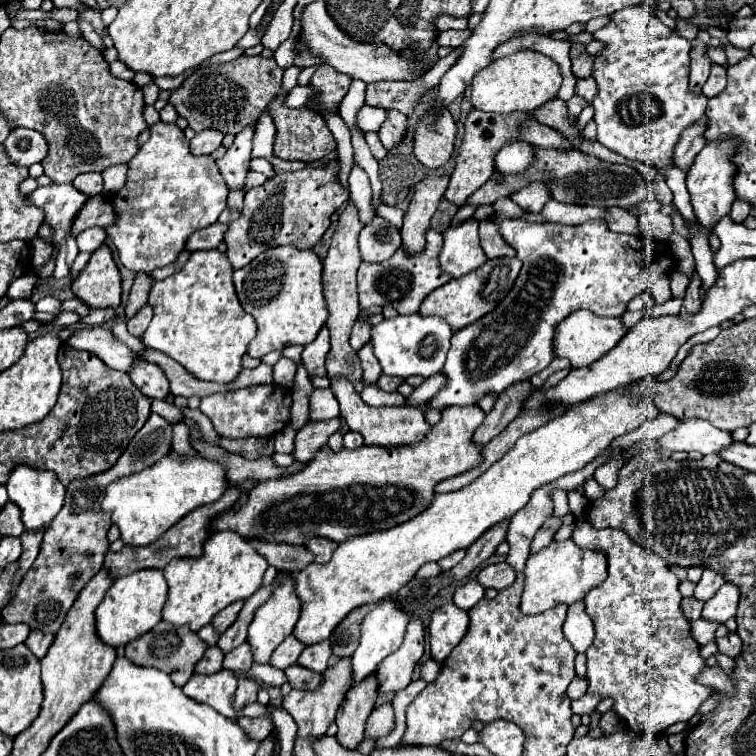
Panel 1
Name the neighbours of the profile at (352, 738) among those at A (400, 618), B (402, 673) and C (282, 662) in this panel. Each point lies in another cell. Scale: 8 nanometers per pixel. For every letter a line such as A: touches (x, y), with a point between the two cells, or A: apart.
A: touches (364, 678)
B: touches (378, 681)
C: apart

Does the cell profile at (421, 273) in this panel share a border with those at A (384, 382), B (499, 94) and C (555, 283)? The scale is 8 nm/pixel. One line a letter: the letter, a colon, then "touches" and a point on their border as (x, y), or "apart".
A: apart
B: apart
C: apart

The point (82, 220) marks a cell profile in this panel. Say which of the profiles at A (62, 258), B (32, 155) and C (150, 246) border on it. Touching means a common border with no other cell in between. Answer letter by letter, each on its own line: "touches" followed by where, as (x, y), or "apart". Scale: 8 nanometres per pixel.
A: touches (75, 217)
B: apart
C: touches (115, 213)

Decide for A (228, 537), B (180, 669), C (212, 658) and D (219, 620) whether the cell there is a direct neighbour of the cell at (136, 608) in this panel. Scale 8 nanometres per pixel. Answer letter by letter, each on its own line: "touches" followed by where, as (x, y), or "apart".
A: touches (167, 594)
B: touches (143, 633)
C: apart
D: apart

